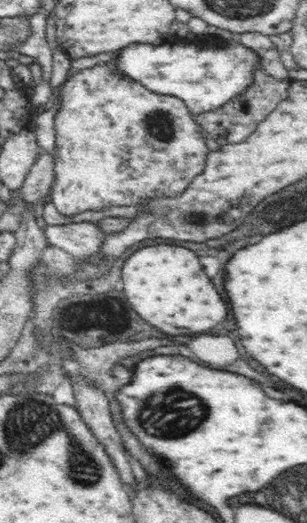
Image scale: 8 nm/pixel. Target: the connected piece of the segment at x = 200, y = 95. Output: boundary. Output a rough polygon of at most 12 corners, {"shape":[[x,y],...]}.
{"shape":[[130,44],[110,72],[192,115],[252,87],[242,45]]}

